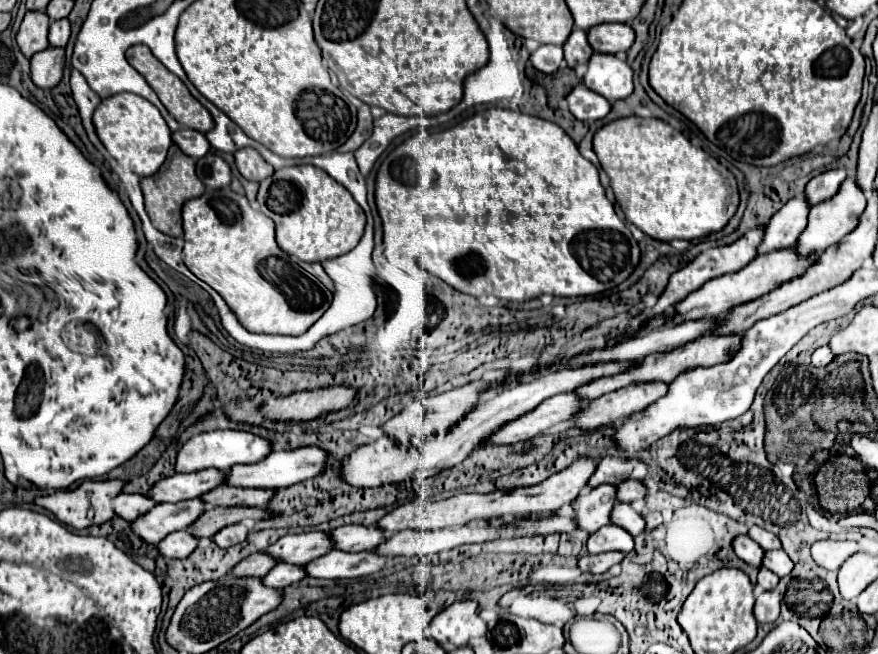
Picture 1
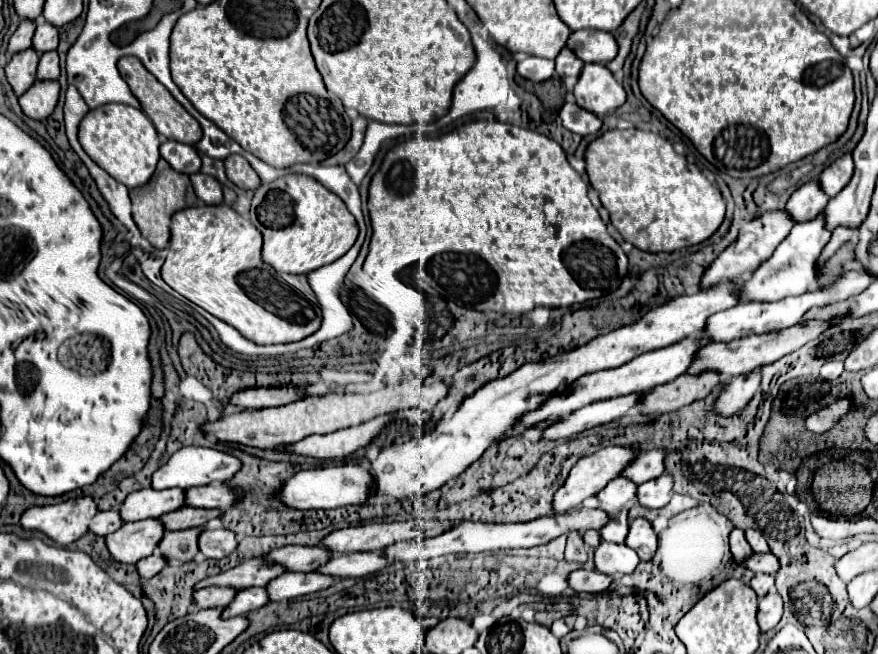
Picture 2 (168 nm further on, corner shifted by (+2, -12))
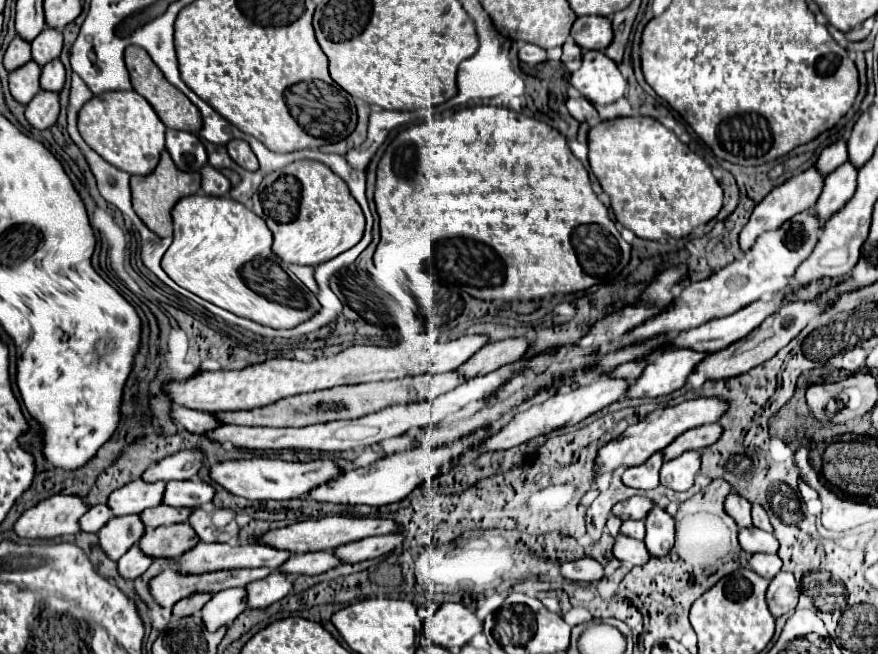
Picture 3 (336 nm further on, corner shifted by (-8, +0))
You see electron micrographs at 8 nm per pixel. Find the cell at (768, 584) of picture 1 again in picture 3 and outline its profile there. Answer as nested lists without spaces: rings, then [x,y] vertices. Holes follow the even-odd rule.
[[[764,553],[752,555],[752,557],[748,559],[748,563],[750,563],[750,567],[752,567],[758,575],[762,575],[762,577],[768,579],[768,581],[770,581],[770,579],[780,571],[780,567],[782,567],[782,561],[780,561],[778,555],[764,555]]]

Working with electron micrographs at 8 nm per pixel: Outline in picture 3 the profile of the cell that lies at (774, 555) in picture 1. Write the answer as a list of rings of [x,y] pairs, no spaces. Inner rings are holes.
[[[742,527],[738,531],[738,543],[746,551],[746,555],[754,553],[776,553],[778,541],[772,533],[756,529],[756,527]]]

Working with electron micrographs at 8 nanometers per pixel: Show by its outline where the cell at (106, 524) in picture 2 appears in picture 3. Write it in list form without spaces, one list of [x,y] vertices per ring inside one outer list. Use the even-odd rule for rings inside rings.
[[[96,505],[96,507],[88,509],[88,511],[82,515],[82,519],[80,519],[80,529],[82,529],[84,533],[98,533],[110,517],[112,517],[112,511],[110,511],[108,505]]]

